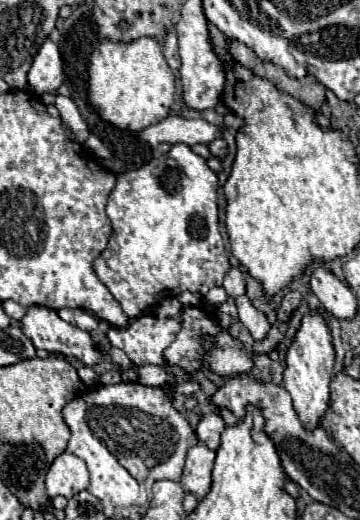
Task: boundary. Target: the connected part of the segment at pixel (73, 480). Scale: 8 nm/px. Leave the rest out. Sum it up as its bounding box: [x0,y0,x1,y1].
[45,452,89,500]

